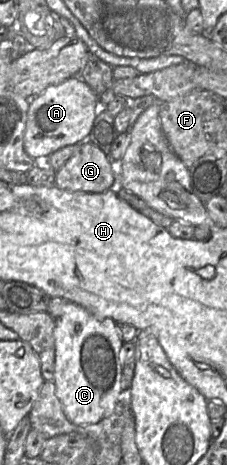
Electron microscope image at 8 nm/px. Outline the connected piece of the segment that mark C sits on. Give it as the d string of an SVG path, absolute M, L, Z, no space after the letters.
M66 302L63 313L55 319L54 340L53 383L68 420L77 426L87 426L112 415L123 393L120 350L124 342L117 323L111 318L100 319L76 303Z

